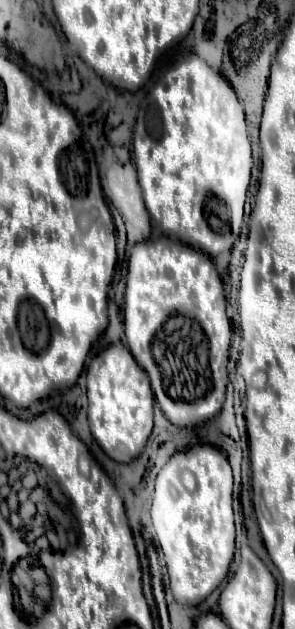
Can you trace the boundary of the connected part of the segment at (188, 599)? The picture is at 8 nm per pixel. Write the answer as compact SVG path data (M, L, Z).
M196 445L196 447L190 447L186 453L178 453L174 455L166 465L164 469L160 471L160 475L156 477L156 491L154 491L154 501L152 501L152 523L154 523L154 529L156 529L156 535L158 535L158 543L160 543L160 549L164 553L164 559L166 559L166 567L168 567L168 575L170 575L170 591L174 595L174 599L180 603L180 605L200 605L228 575L228 569L230 569L230 563L232 563L232 557L234 557L234 511L232 511L232 469L230 469L230 463L226 459L226 455L222 455L216 447L212 445Z

